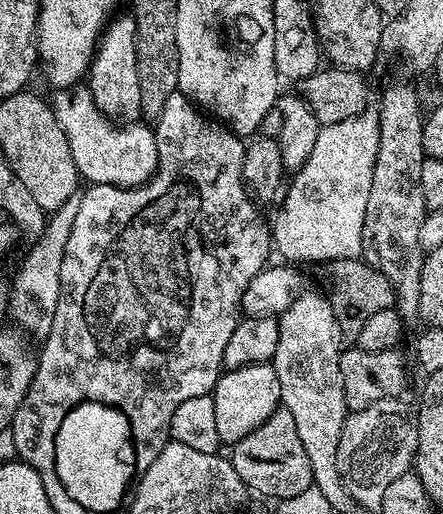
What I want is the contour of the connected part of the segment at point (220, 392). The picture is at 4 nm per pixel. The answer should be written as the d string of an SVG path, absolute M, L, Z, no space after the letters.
M267 362L254 366L241 366L238 370L225 370L218 378L212 393L215 400L215 421L222 444L232 444L243 440L247 432L255 432L271 412L281 406L279 376L275 368Z

